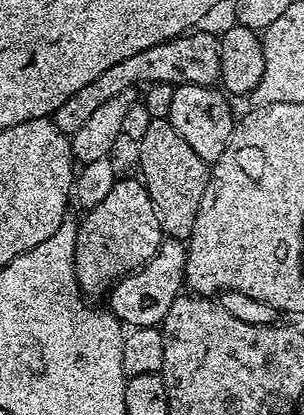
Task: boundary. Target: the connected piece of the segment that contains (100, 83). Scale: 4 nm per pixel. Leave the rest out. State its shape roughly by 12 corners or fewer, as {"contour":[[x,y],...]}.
{"contour":[[204,28],[146,48],[78,88],[54,115],[71,135],[106,100],[145,84],[220,82]]}

